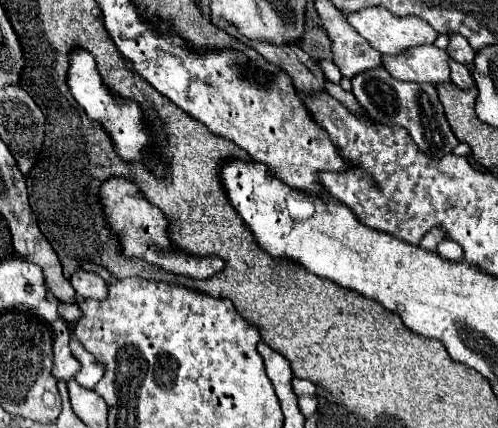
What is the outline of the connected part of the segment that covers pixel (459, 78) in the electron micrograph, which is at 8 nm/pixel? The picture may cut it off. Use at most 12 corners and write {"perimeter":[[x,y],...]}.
{"perimeter":[[450,59],[450,79],[460,89],[474,87],[470,69]]}

